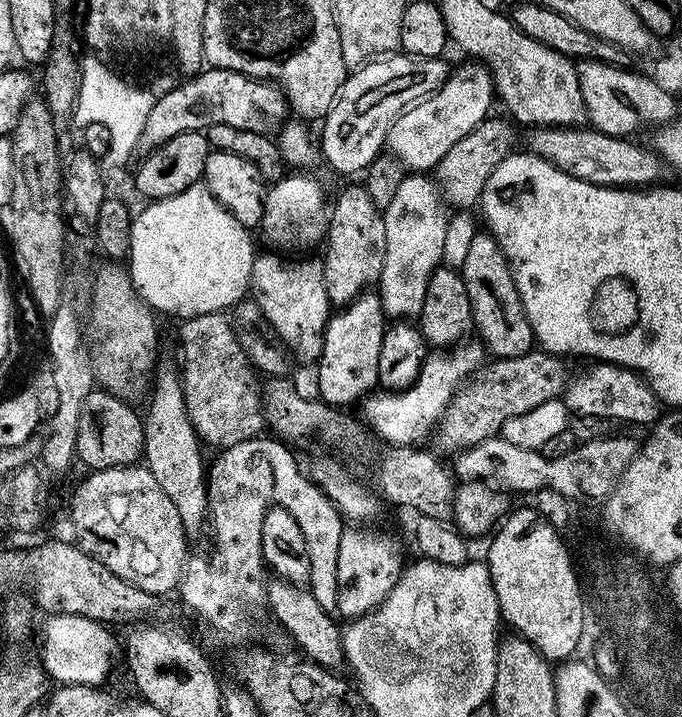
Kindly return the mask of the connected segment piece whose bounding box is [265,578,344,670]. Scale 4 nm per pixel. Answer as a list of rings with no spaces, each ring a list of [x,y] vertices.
[[[279,578],[269,579],[265,586],[265,594],[267,596],[267,611],[272,611],[272,616],[288,631],[288,636],[305,652],[307,659],[313,664],[320,665],[321,668],[336,670],[344,664],[344,647],[342,646],[340,634],[341,625],[332,621],[333,613],[329,609],[318,606],[318,602],[312,596],[311,591],[304,588],[295,588],[292,584]]]

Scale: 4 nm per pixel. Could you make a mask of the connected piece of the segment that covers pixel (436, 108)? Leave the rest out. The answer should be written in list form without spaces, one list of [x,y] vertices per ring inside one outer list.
[[[468,62],[460,69],[453,71],[442,87],[435,92],[417,100],[412,107],[407,108],[403,114],[394,121],[388,131],[386,148],[389,153],[401,161],[405,169],[416,174],[424,174],[435,169],[450,149],[466,138],[470,130],[474,130],[483,120],[489,119],[494,104],[494,89],[492,87],[492,74],[480,62]]]

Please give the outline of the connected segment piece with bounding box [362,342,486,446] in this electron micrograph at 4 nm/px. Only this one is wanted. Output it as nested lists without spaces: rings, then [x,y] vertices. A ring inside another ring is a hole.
[[[461,342],[451,350],[440,350],[424,361],[418,378],[405,392],[373,391],[364,397],[363,423],[373,428],[388,446],[412,446],[436,427],[440,415],[448,409],[452,395],[485,363],[486,352],[479,343]]]

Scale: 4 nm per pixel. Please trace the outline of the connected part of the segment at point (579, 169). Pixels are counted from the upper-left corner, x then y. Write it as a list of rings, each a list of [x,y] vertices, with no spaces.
[[[591,126],[574,128],[538,128],[533,127],[528,136],[527,151],[540,156],[546,162],[558,166],[566,174],[574,178],[582,178],[582,182],[590,182],[607,188],[630,188],[633,186],[652,186],[666,171],[666,165],[655,151],[647,147],[639,148],[631,144],[631,139],[622,136],[611,136],[598,132]]]

